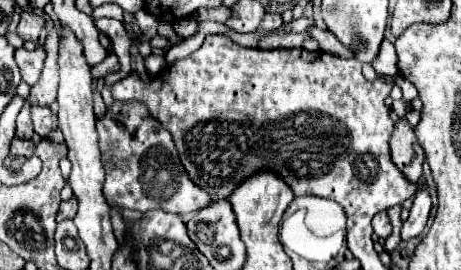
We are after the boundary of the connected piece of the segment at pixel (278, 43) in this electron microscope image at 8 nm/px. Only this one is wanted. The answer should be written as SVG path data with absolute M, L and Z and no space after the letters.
M308 33L302 35L270 35L268 39L260 41L260 49L294 49L302 47L302 41L308 37Z

